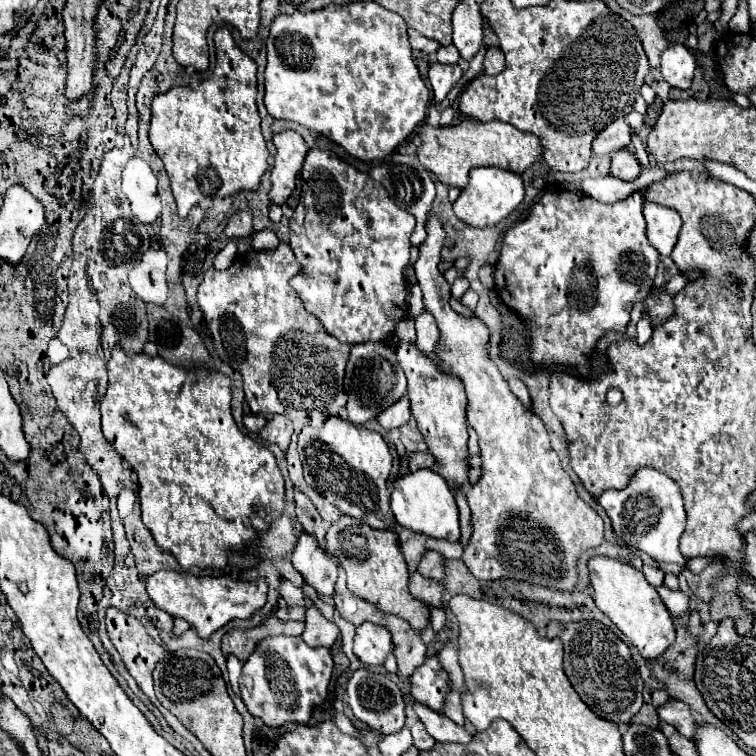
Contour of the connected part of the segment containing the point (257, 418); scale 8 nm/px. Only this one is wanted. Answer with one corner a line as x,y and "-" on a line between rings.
246,414
244,416
244,426
250,430
250,432
260,432
260,428
266,424
266,418
260,416
260,414

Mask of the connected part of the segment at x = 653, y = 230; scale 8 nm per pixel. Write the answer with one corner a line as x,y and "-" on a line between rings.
646,202
644,218
646,218
648,242
660,252
660,256
670,256
670,252
678,240
680,226
682,226
678,212
672,208
666,208
666,206

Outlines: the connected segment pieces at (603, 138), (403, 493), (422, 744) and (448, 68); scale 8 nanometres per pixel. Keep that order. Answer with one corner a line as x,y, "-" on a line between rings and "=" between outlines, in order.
623,118
612,122
604,132
600,132
592,144
596,154
612,154
631,143
632,130
=
418,470
404,478
398,478
390,494
390,508
396,516
396,522
412,532
424,534
428,538
444,538
448,542
456,542
460,538
458,508
454,502
454,494
448,488
446,480
432,470
=
416,720
410,726
410,732
412,732
412,738
414,738
414,746
418,750
430,750
436,744
436,740
426,732
426,728
424,728
424,724
420,720
=
430,64
428,70
428,80
432,84
432,92
434,92
434,102
442,102
446,98
446,94
452,90
452,86
462,78
462,70
458,64

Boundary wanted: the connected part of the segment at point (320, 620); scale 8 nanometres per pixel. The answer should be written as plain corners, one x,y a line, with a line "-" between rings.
311,606
305,613
305,630
302,634
304,642
312,648
318,646
326,646
330,648
338,636
338,628
336,624
328,622
321,612
315,607

